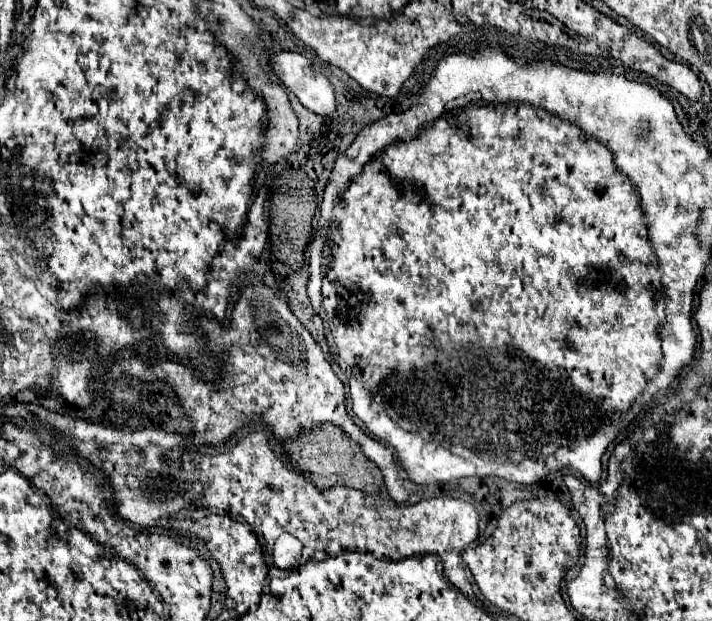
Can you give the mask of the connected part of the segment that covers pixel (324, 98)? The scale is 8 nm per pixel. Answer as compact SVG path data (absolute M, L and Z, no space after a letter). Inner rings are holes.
M283 51L271 57L271 63L283 85L295 93L303 107L325 117L335 113L337 99L331 83L323 73L313 73L313 65L307 57L301 53Z

